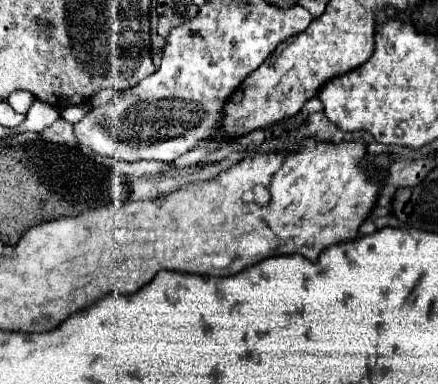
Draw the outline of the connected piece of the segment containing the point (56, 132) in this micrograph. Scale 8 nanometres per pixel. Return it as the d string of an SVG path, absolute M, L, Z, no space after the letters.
M62 117L58 121L54 121L50 127L46 127L40 135L42 135L44 141L64 143L64 145L76 145L76 137L72 133L72 123L64 121Z

